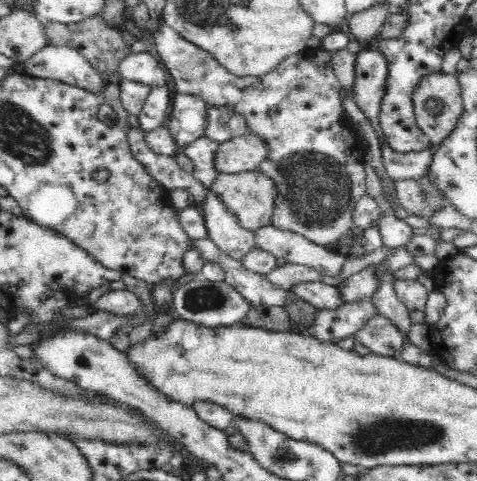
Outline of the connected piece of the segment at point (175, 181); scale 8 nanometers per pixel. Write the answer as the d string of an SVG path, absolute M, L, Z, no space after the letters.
M133 126L128 133L128 144L137 162L141 163L141 166L146 168L147 174L152 176L167 192L173 188L181 188L193 198L195 204L203 204L210 189L192 174L181 170L175 156L165 157L154 154L145 145L144 133L141 128Z

